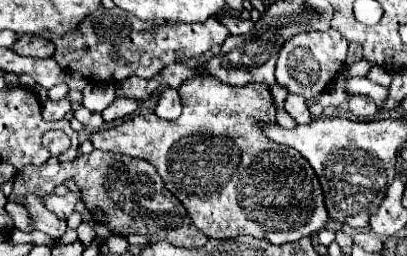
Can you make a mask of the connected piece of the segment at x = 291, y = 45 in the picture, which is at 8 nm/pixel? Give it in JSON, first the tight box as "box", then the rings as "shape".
{"box":[275,30,349,100],"shape":[[[311,30],[311,32],[295,34],[279,50],[279,58],[275,66],[277,84],[287,88],[289,94],[299,94],[307,100],[319,96],[323,88],[335,78],[335,74],[343,68],[347,44],[349,42],[337,30],[325,30],[325,32]]]}

